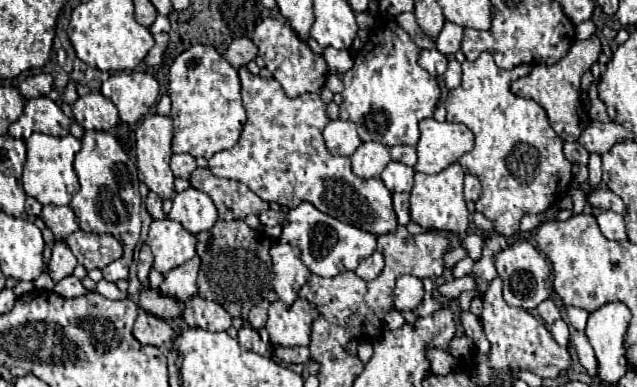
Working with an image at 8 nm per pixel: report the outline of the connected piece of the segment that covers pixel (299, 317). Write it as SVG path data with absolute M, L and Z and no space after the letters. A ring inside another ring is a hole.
M298 298L292 306L276 300L268 308L266 330L274 346L308 346L312 320L318 316L318 308L304 298Z

